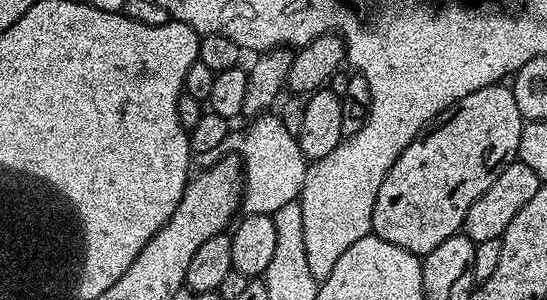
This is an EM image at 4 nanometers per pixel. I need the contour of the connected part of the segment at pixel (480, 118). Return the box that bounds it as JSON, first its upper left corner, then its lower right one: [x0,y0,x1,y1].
[373,84,522,255]

